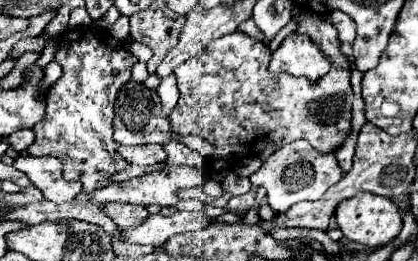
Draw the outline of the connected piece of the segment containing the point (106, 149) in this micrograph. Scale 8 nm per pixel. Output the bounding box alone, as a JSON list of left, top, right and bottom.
[27,29,138,193]

